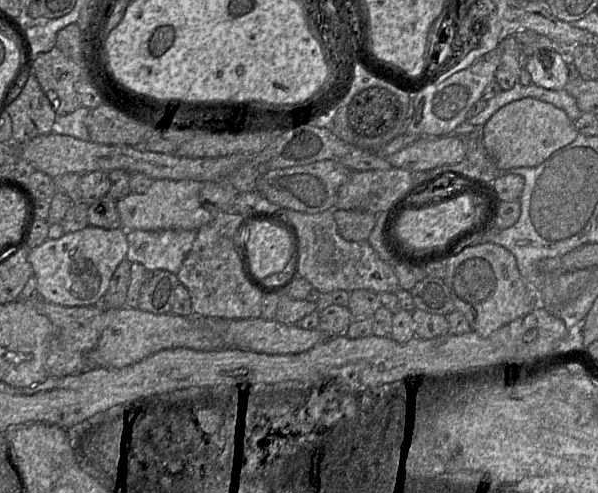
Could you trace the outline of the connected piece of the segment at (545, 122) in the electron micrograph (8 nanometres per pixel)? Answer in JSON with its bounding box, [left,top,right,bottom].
[482,98,579,171]

